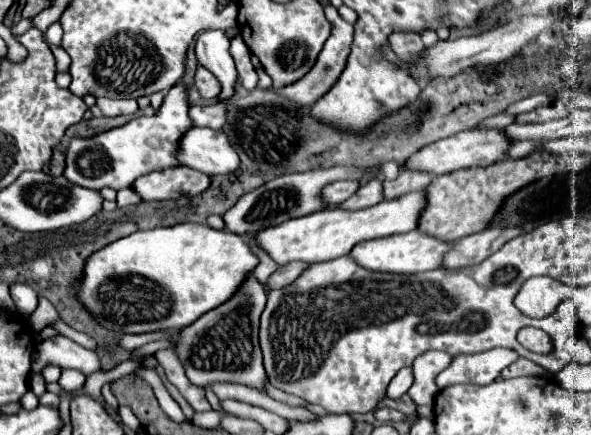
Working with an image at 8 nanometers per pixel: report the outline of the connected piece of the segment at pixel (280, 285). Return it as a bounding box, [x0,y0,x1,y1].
[266,261,308,289]

